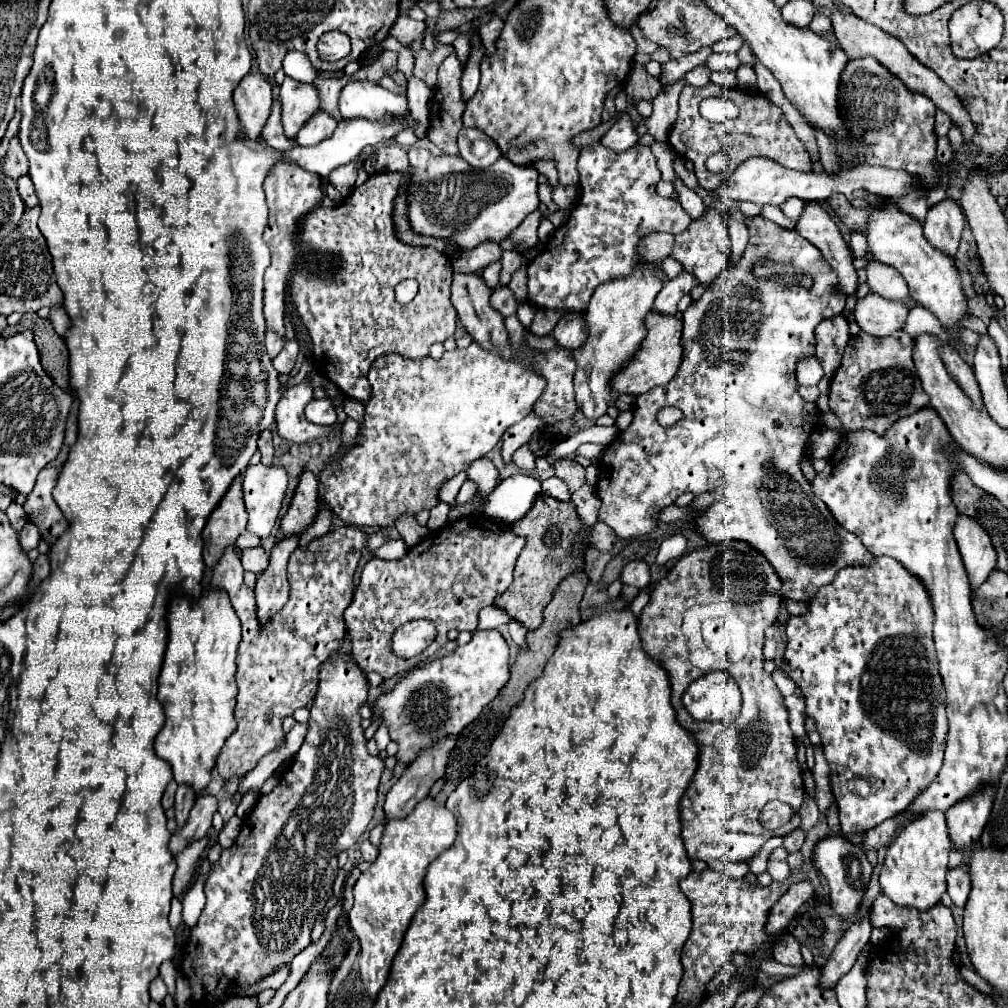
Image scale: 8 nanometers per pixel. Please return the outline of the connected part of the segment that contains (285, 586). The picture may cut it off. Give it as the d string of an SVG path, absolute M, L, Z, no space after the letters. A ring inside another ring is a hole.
M298 536L280 540L272 548L270 566L256 580L256 604L258 604L258 618L262 624L266 624L268 618L288 602L290 584L286 578L286 566L296 546Z

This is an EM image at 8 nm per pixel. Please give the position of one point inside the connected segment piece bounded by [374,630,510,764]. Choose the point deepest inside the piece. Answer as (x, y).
(442, 698)

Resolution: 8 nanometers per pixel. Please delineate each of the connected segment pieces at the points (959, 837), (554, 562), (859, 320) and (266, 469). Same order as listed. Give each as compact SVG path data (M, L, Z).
M994 786L982 788L978 796L962 800L962 804L954 804L954 808L946 810L946 824L954 848L968 850L978 844L980 834L990 816L992 800L994 800Z
M540 494L530 512L526 512L522 520L512 524L512 530L518 536L526 538L526 546L516 562L514 582L504 594L496 598L494 604L506 610L514 620L518 620L528 630L534 630L542 624L542 612L552 600L560 580L582 568L582 554L574 554L572 546L584 528L576 516L576 508L572 502L562 502L548 494Z
M868 292L864 298L858 298L854 312L856 324L872 336L888 336L898 332L908 316L908 308L902 302L882 298L876 292Z
M248 466L242 476L244 504L248 512L248 532L268 538L276 524L288 488L288 474L280 466Z

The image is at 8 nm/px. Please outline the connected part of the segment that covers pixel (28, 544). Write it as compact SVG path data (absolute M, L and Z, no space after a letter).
M28 522L28 524L20 530L18 540L20 540L22 550L28 552L28 550L32 550L32 548L38 546L38 542L40 542L40 532L38 532L38 528L36 528L32 522Z

